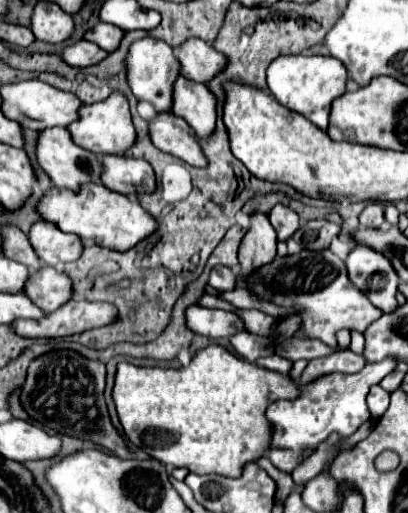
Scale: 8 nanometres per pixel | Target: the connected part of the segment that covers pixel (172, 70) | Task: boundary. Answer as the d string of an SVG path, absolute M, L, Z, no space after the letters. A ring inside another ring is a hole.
M144 37L132 43L126 63L128 63L128 81L136 99L152 103L158 113L172 111L172 87L180 75L180 61L174 57L172 47L160 39Z

